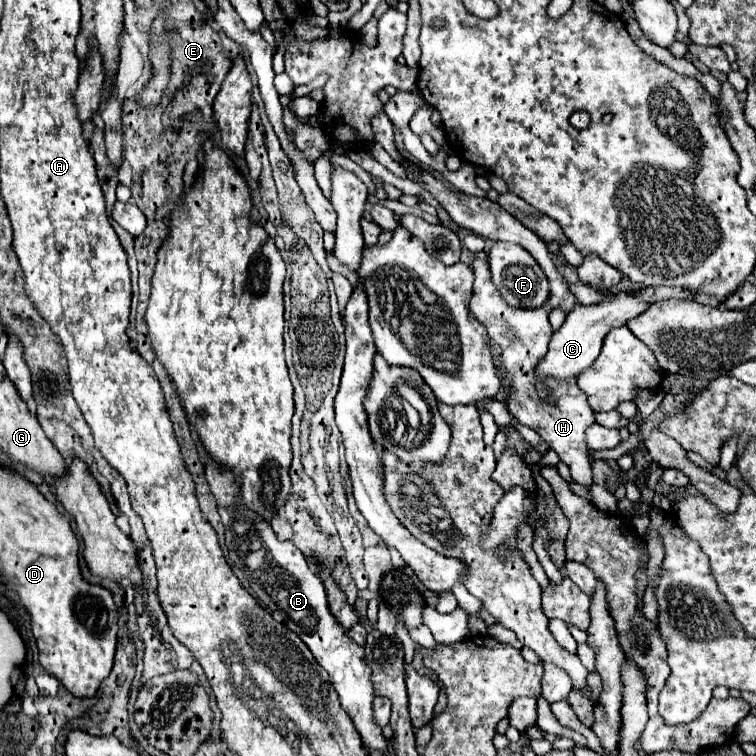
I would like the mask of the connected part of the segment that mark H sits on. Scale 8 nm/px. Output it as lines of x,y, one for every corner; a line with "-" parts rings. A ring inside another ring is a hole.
476,258
473,262
474,271
474,296
470,300
470,312
474,318
486,326
488,336
496,340
502,346
502,372
510,376
512,388
510,388
510,400
508,408
510,414
524,426
530,426
534,432
540,434
540,438
560,456
562,462
568,464
570,476
574,482
590,488
592,486
592,468
588,458
588,446
584,440
584,432
588,426
594,424
594,410
588,406
588,400
584,392
580,392
576,378
572,380
548,380
552,384
552,392
556,392
556,404
548,408
548,404
540,404
540,396
536,396
536,364
544,358
548,350
548,342
552,336
552,328
548,322
548,310
536,308
536,310
522,310
512,308
508,302
500,296
498,288
492,284
490,268
484,258
-
514,328
516,338
504,338
502,330

